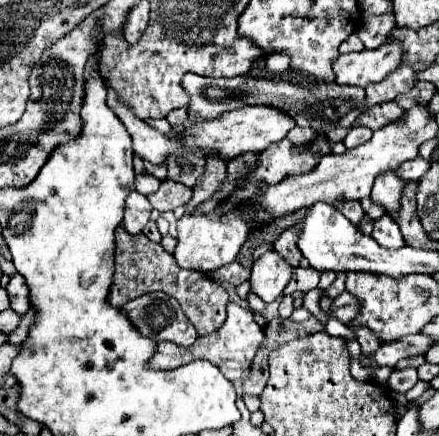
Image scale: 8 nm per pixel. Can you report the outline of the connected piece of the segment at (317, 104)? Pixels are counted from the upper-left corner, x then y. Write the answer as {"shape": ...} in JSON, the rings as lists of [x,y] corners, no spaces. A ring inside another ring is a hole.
{"shape":[[[188,73],[182,79],[184,89],[190,95],[190,119],[186,125],[194,125],[202,119],[218,117],[226,111],[238,109],[242,105],[274,105],[274,109],[284,109],[288,117],[294,117],[298,127],[310,127],[318,135],[326,135],[336,127],[352,127],[358,115],[364,111],[366,93],[362,87],[342,87],[338,83],[316,83],[316,85],[296,85],[282,79],[258,79],[252,75],[216,79]]]}

